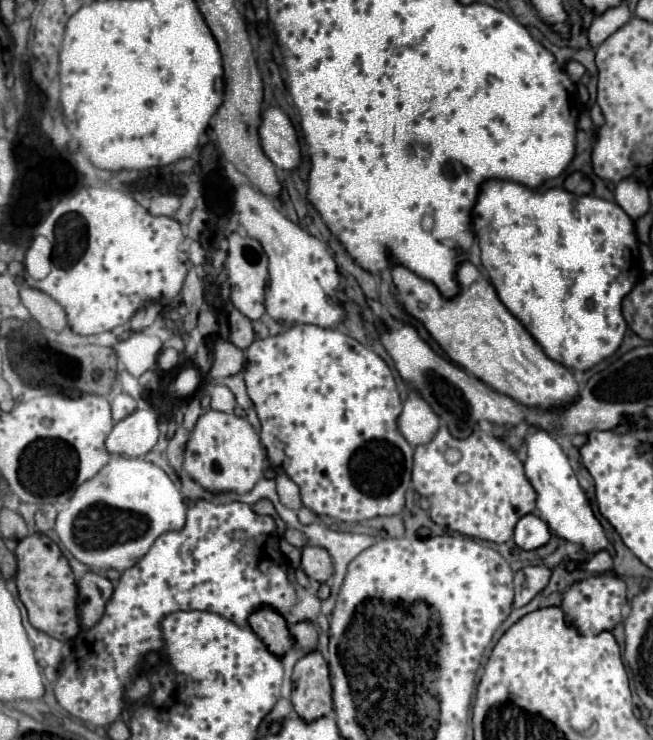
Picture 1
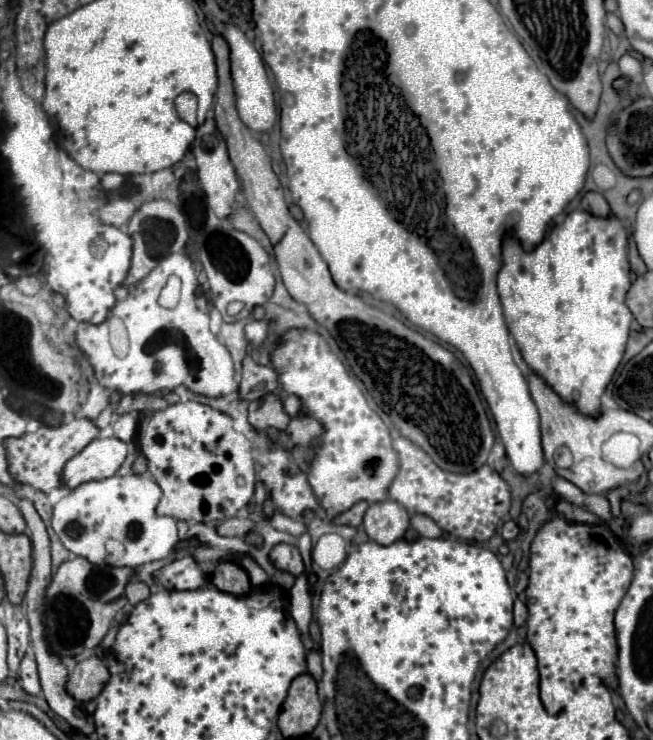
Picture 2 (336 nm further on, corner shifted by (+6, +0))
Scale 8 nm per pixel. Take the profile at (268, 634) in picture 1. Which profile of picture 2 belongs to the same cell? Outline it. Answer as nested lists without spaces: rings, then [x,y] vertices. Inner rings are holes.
[[[220,562],[218,568],[212,572],[210,582],[232,596],[248,596],[250,594],[250,578],[244,568],[240,568],[236,562]]]

